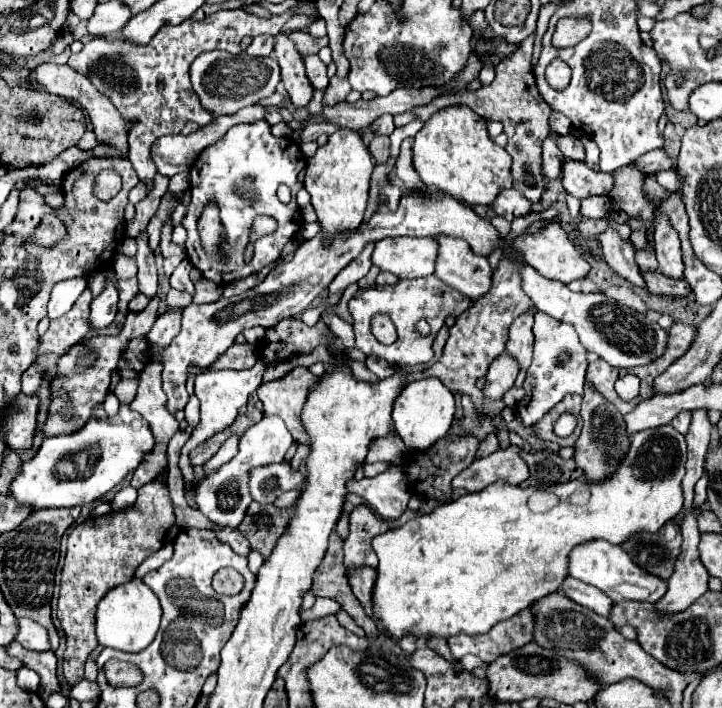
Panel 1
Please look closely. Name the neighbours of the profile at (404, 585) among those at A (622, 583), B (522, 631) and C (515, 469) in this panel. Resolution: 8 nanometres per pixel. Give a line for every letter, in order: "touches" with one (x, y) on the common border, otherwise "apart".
A: touches (587, 543)
B: touches (489, 628)
C: touches (495, 482)

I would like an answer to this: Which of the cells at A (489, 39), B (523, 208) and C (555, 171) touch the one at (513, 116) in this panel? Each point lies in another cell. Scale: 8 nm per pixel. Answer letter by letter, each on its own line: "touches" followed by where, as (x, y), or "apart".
A: touches (509, 56)
B: touches (522, 195)
C: touches (541, 158)

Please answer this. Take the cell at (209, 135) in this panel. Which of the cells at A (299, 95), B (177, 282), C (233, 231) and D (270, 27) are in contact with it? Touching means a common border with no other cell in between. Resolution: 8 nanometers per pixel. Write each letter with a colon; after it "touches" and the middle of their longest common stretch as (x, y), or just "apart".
A: apart
B: apart
C: touches (223, 136)
D: touches (155, 143)

